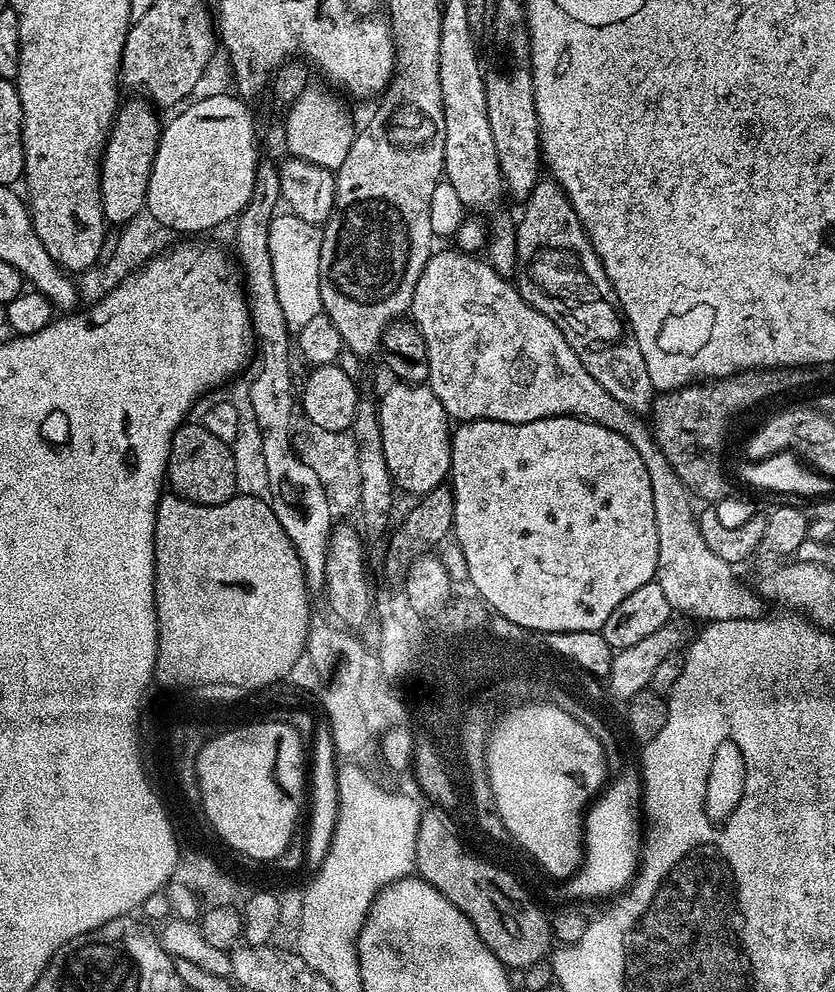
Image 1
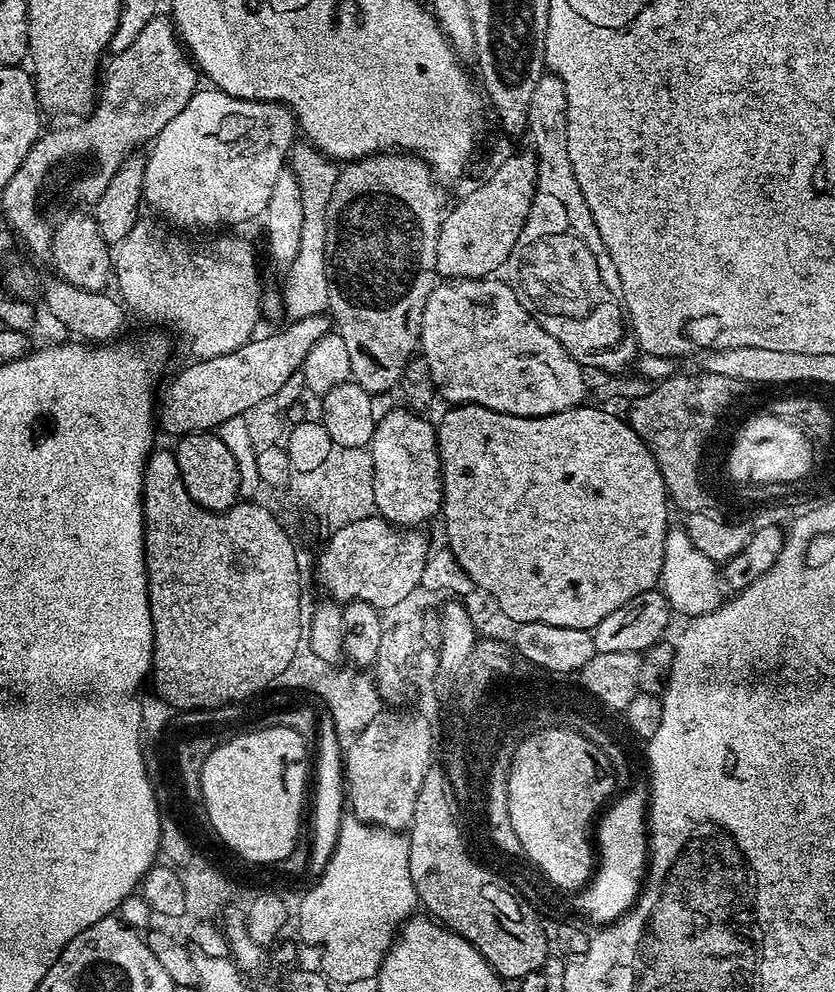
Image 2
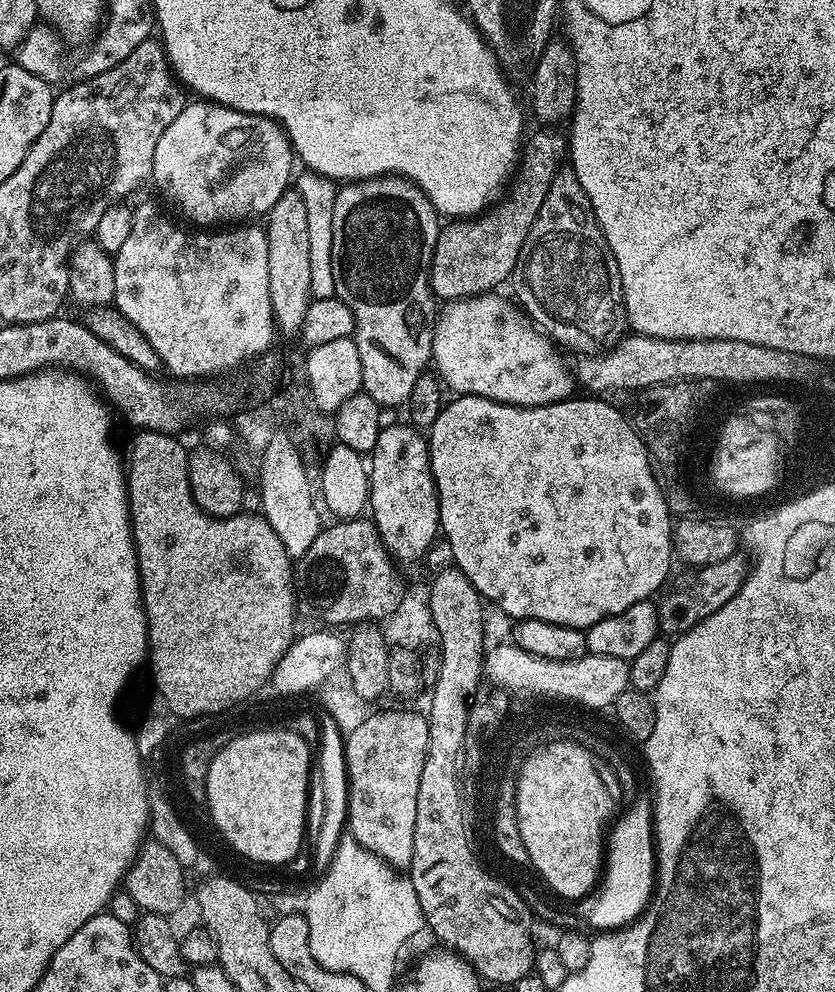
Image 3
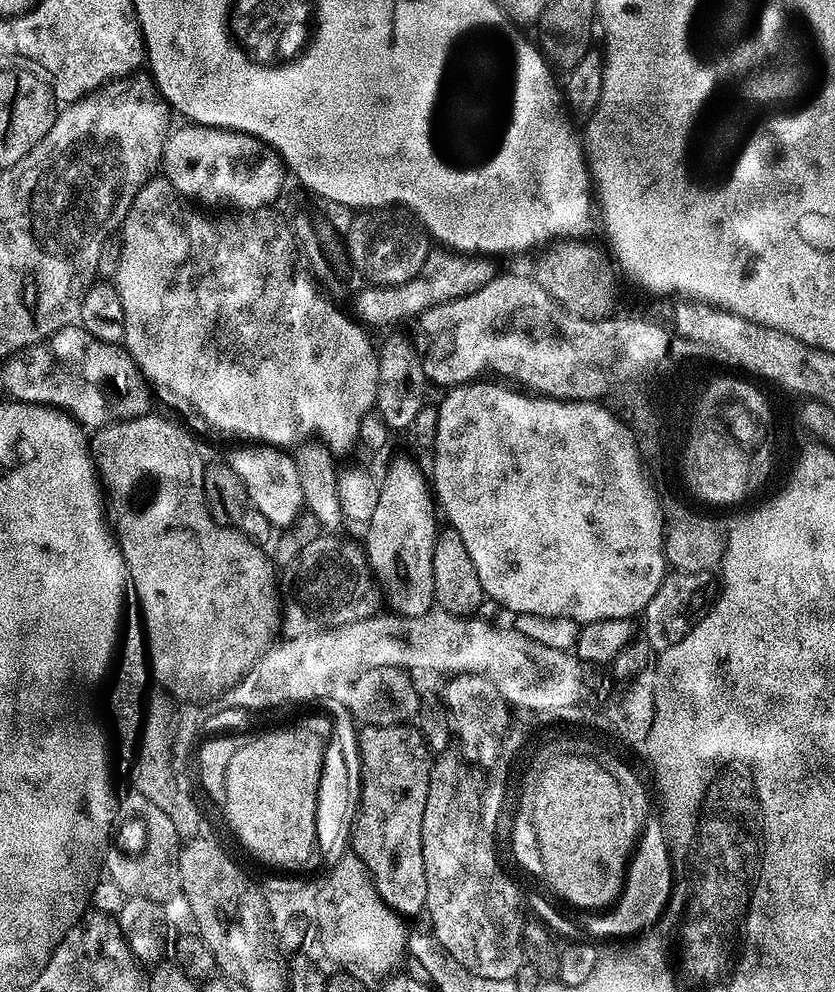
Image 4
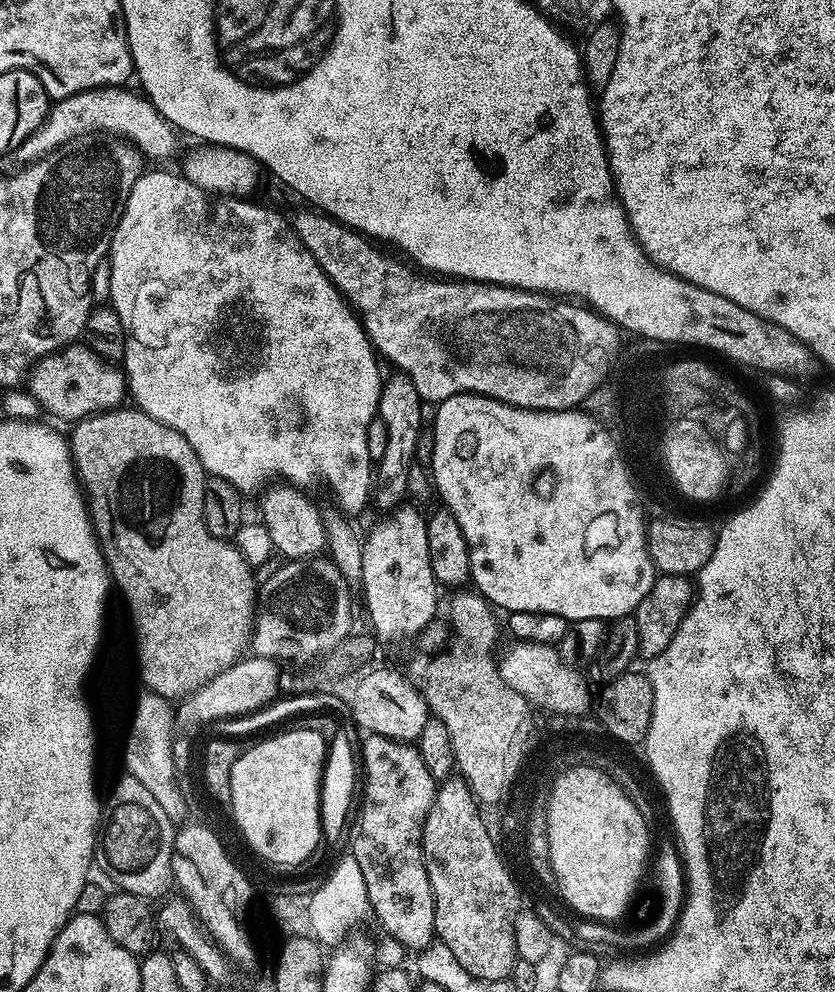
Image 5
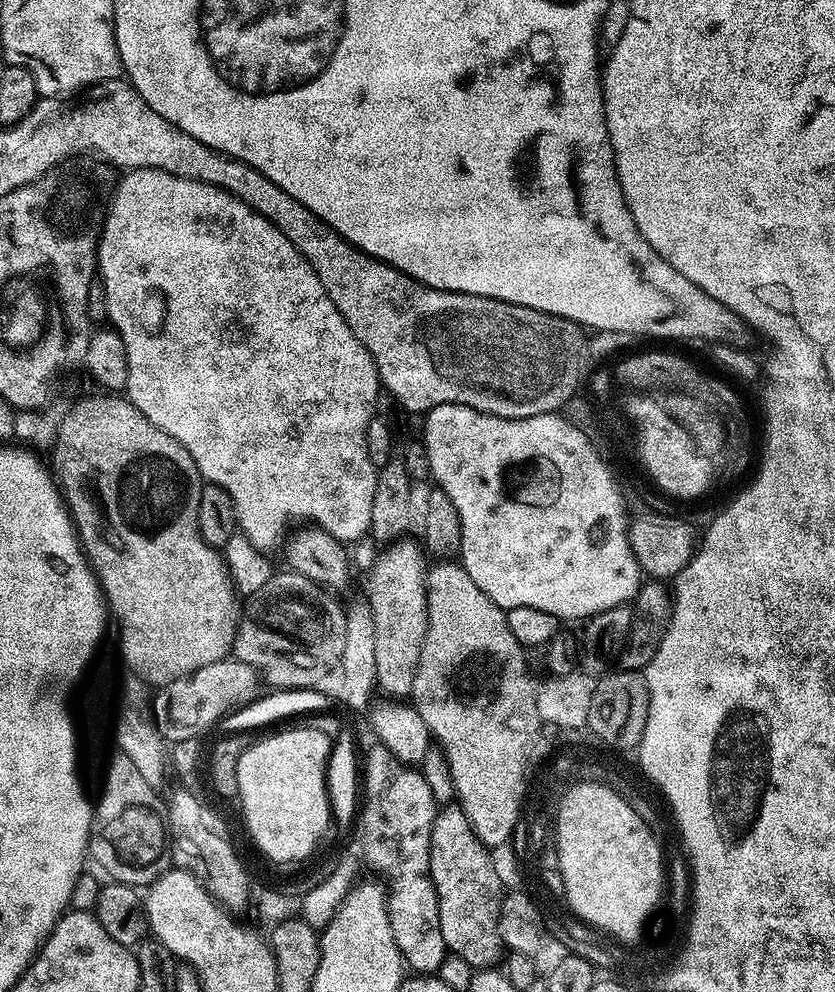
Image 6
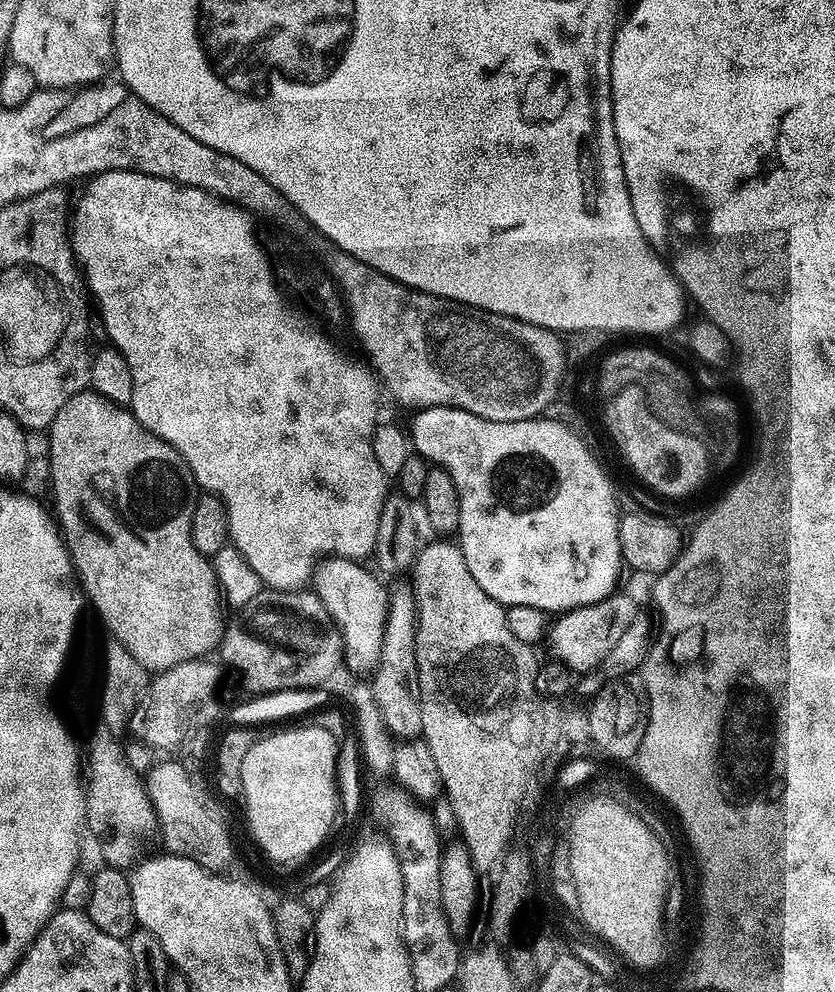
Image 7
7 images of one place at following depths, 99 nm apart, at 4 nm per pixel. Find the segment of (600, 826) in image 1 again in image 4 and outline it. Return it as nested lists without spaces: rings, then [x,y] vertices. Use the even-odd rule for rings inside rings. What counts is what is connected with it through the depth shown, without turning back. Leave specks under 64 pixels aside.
[[[648,818],[642,827],[636,847],[629,857],[622,887],[624,892],[622,904],[608,918],[584,918],[584,929],[595,932],[596,940],[614,936],[633,937],[660,919],[661,913],[672,895],[674,877],[672,875],[672,860],[663,841],[662,826],[658,818]]]

